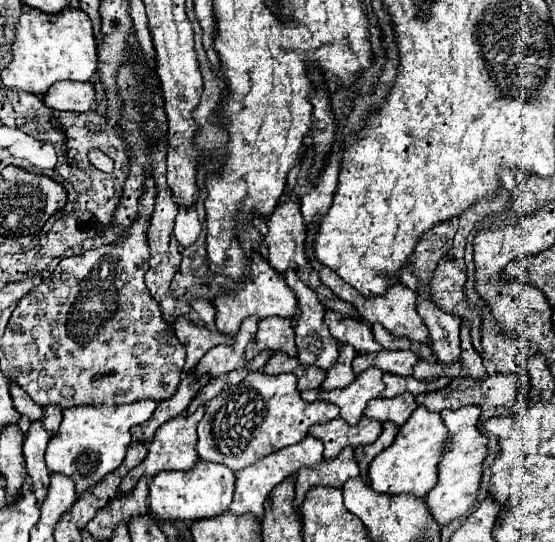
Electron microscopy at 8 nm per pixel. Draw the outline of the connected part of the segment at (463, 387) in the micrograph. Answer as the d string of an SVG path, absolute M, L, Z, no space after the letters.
M487 376L487 380L451 380L449 388L443 392L431 392L417 396L417 404L425 406L429 412L457 410L461 406L481 406L505 408L515 404L515 376Z

